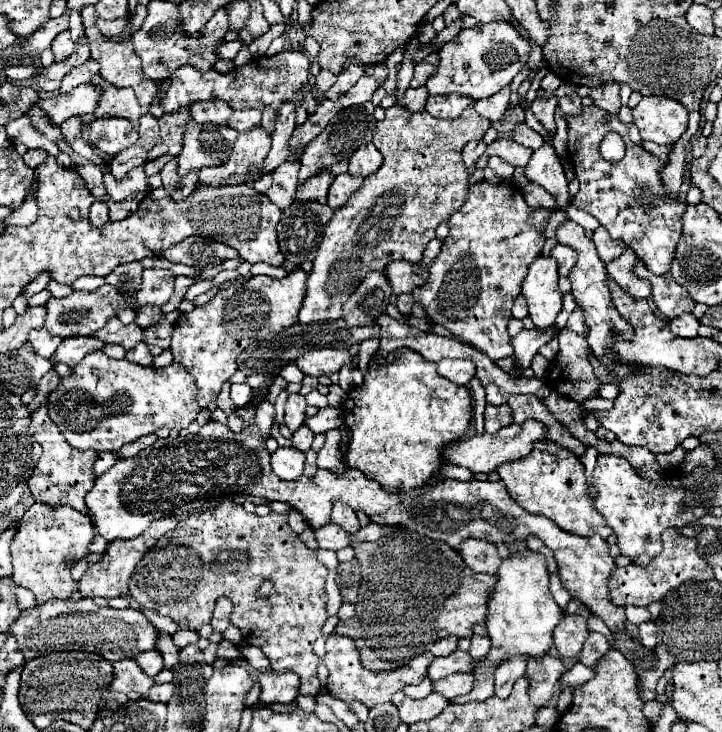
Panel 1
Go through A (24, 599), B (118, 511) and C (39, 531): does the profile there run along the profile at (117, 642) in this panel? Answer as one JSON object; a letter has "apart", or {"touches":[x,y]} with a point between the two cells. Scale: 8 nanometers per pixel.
{"A":{"touches":[29,608]},"B":"apart","C":{"touches":[53,598]}}

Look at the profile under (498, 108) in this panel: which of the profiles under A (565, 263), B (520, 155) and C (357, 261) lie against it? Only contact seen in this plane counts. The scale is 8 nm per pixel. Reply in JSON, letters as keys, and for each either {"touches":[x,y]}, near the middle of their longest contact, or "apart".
{"A":"apart","B":"apart","C":{"touches":[480,114]}}

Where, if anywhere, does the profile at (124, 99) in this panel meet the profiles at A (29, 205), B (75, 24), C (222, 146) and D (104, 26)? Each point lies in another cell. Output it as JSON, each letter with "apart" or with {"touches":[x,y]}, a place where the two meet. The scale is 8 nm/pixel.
{"A":"apart","B":"apart","C":"apart","D":"apart"}

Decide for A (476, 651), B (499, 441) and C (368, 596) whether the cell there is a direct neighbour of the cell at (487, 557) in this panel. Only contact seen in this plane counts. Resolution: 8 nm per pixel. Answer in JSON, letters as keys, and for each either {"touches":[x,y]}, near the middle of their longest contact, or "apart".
{"A":"apart","B":"apart","C":{"touches":[472,568]}}

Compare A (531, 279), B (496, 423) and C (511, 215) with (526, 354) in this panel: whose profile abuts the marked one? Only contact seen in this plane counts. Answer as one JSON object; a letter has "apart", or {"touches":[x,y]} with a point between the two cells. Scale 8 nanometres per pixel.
{"A":{"touches":[545,328]},"B":"apart","C":{"touches":[512,345]}}

